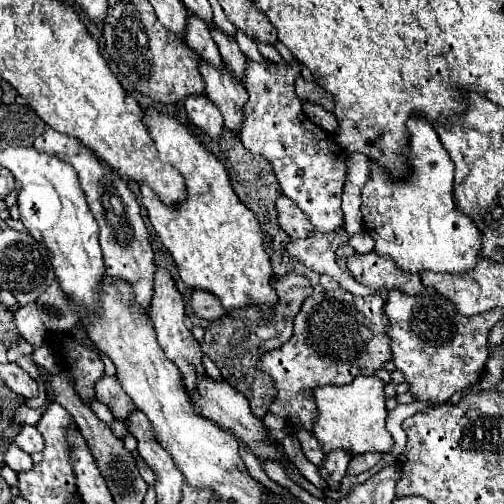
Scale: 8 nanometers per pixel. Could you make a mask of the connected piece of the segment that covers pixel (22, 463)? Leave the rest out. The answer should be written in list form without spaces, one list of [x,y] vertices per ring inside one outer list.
[[[12,444],[12,448],[8,448],[6,464],[8,464],[14,472],[26,472],[26,470],[32,470],[32,466],[34,466],[30,454],[20,452],[20,448],[16,448],[14,444]]]

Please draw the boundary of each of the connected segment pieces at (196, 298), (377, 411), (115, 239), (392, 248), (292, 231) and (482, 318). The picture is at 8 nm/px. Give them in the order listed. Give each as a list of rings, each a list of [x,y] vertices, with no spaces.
[[[194,290],[192,306],[194,306],[196,316],[204,318],[204,320],[216,320],[216,318],[228,314],[226,308],[220,304],[220,300],[212,292],[204,292],[204,290]]]
[[[360,376],[352,380],[348,386],[322,386],[314,392],[314,402],[318,414],[314,418],[314,436],[322,444],[324,452],[332,452],[336,448],[348,450],[352,454],[366,452],[390,452],[394,440],[386,430],[386,396],[384,382],[376,376]]]
[[[48,128],[44,132],[44,136],[36,138],[34,148],[38,152],[52,154],[52,156],[72,164],[72,168],[78,174],[80,186],[86,194],[86,202],[100,226],[100,248],[104,254],[106,272],[114,278],[122,278],[122,280],[130,282],[134,288],[134,294],[136,294],[136,302],[144,310],[148,310],[148,304],[152,300],[154,270],[156,270],[154,252],[152,252],[152,246],[148,240],[148,230],[140,216],[140,204],[138,204],[136,196],[130,192],[126,180],[122,180],[116,170],[108,168],[108,164],[98,160],[96,154],[90,148],[86,148],[80,140],[60,134],[52,128]]]
[[[412,116],[406,122],[408,128],[408,166],[410,174],[406,180],[392,180],[388,178],[388,172],[380,168],[380,164],[374,164],[370,160],[370,176],[368,182],[362,188],[362,204],[360,212],[364,218],[366,232],[376,242],[376,252],[380,256],[390,256],[402,270],[406,272],[420,272],[420,270],[434,270],[434,272],[448,272],[448,274],[464,274],[476,266],[478,254],[482,250],[480,230],[474,226],[474,222],[458,212],[454,192],[452,192],[452,178],[454,178],[454,164],[444,150],[444,146],[438,140],[438,134],[434,126],[422,118]]]
[[[278,196],[276,210],[278,210],[278,222],[280,222],[280,226],[292,238],[308,238],[310,234],[314,234],[314,226],[304,216],[304,212],[300,212],[300,208],[296,208],[296,204],[290,198]]]
[[[398,290],[388,292],[384,314],[390,320],[386,332],[392,346],[392,360],[412,384],[410,392],[416,400],[434,400],[440,404],[480,380],[488,360],[488,334],[502,320],[500,308],[468,318],[458,314],[456,306],[440,294],[410,296]]]

